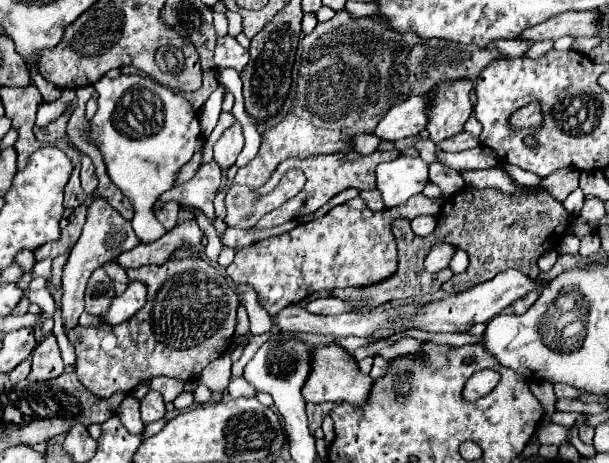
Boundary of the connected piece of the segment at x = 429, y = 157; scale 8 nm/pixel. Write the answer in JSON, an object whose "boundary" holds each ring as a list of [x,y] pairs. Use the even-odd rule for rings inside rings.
{"boundary":[[[425,138],[425,140],[419,140],[417,144],[415,144],[415,148],[419,150],[419,154],[421,154],[421,158],[427,162],[427,164],[431,164],[431,162],[437,162],[437,158],[435,158],[435,144],[429,140],[429,138]]]}

